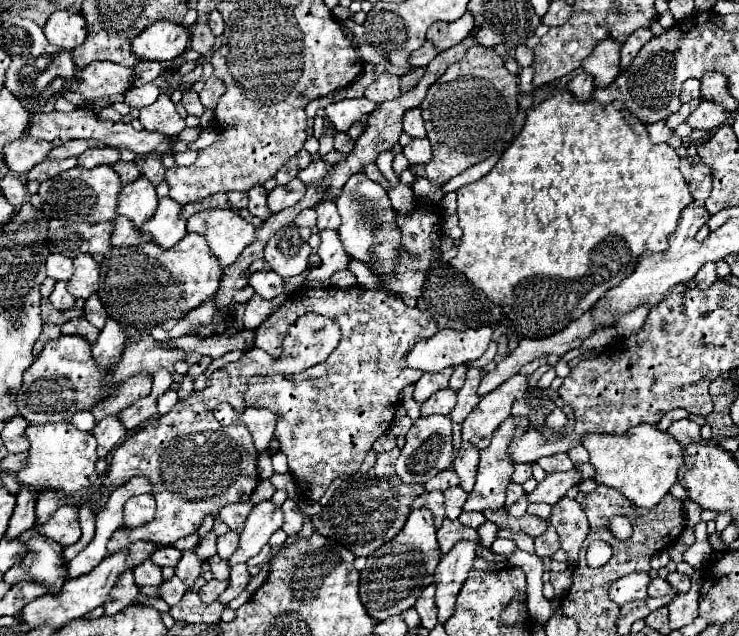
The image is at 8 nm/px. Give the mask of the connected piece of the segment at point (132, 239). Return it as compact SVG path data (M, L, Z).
M117 216L115 228L111 232L111 246L133 246L133 244L141 244L141 242L149 242L149 236L141 234L137 228L133 228L133 224L129 224L129 218Z

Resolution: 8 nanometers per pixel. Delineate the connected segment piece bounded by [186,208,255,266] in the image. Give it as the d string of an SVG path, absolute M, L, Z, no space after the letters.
M231 208L207 209L193 214L186 225L187 233L205 236L209 248L219 258L221 266L229 266L237 260L247 244L255 238L253 224L245 222Z

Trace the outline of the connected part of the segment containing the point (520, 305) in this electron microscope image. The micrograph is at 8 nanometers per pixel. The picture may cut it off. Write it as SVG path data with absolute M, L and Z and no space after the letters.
M561 90L555 96L549 96L547 100L527 110L527 118L519 134L487 176L473 184L465 184L457 190L457 216L463 236L459 238L459 252L451 260L451 266L463 272L477 288L481 288L495 304L501 306L509 320L511 330L519 338L551 336L553 332L563 330L567 324L585 314L609 288L617 286L625 276L629 276L637 264L637 258L643 252L661 252L667 248L667 238L671 232L675 232L681 210L691 202L689 182L683 178L679 164L681 158L669 144L653 144L649 140L647 126L643 122L633 118L631 126L631 120L625 118L621 102L611 102L607 106L601 106L595 98L579 102L569 90Z

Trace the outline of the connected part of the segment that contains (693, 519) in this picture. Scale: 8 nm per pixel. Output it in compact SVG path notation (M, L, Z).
M685 500L683 502L683 514L685 514L685 520L687 520L687 526L695 526L701 518L701 508L691 502L691 500Z

